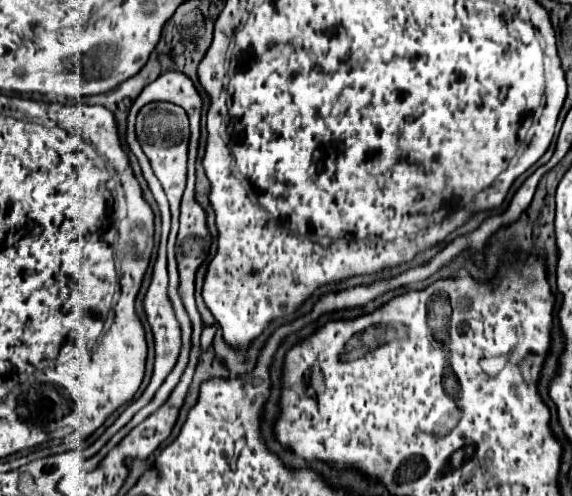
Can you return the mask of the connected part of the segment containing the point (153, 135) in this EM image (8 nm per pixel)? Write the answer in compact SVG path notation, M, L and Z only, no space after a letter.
M148 103L140 109L136 119L136 135L142 143L144 153L148 155L156 177L160 179L168 201L170 211L180 213L180 199L186 187L186 163L188 163L188 141L190 141L190 123L182 107L174 103Z

